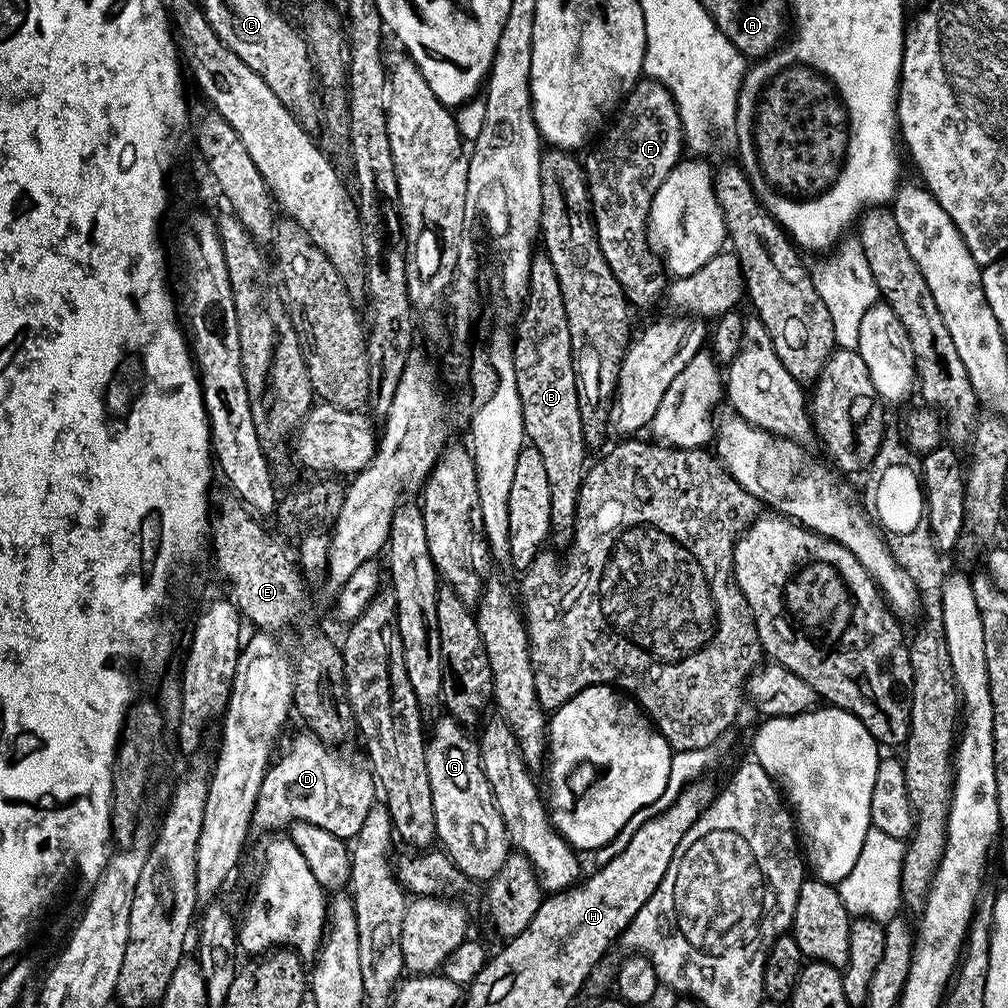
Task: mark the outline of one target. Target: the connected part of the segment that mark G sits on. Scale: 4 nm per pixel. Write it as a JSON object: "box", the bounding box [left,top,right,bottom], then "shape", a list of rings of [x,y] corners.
{"box":[425,714,510,881],"shape":[[[444,714],[427,733],[425,743],[425,761],[428,764],[430,790],[433,794],[434,818],[436,819],[436,835],[444,839],[443,847],[460,871],[468,873],[471,880],[479,881],[480,860],[487,856],[504,858],[510,852],[508,831],[502,822],[502,814],[498,814],[498,806],[494,802],[494,794],[490,790],[490,782],[486,782],[486,774],[480,765],[480,745],[475,739],[468,737],[469,729]]]}

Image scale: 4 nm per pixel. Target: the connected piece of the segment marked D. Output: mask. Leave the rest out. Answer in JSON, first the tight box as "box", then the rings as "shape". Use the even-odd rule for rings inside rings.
{"box":[250,730,378,840],"shape":[[[306,730],[301,733],[295,736],[286,754],[269,765],[266,775],[263,776],[258,801],[255,802],[251,816],[250,832],[253,835],[280,832],[297,822],[317,825],[343,840],[355,839],[366,820],[366,815],[378,798],[378,786],[371,769],[365,763],[362,765],[348,756],[344,757],[334,749],[337,747],[328,745],[319,736]]]}

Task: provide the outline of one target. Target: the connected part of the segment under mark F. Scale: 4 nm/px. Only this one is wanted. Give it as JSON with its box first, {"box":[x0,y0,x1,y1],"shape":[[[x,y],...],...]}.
{"box":[582,78,686,308],"shape":[[[647,78],[637,82],[631,92],[624,97],[611,124],[603,133],[604,141],[582,160],[584,177],[588,179],[588,201],[592,204],[592,221],[598,234],[598,246],[602,246],[602,254],[610,270],[614,270],[614,278],[618,278],[618,282],[623,286],[629,305],[636,307],[637,304],[640,308],[648,308],[666,292],[665,269],[657,253],[646,246],[646,225],[651,210],[651,200],[662,186],[663,180],[682,160],[680,151],[685,151],[686,148],[684,130],[680,126],[676,101],[668,95],[667,88]]]}

